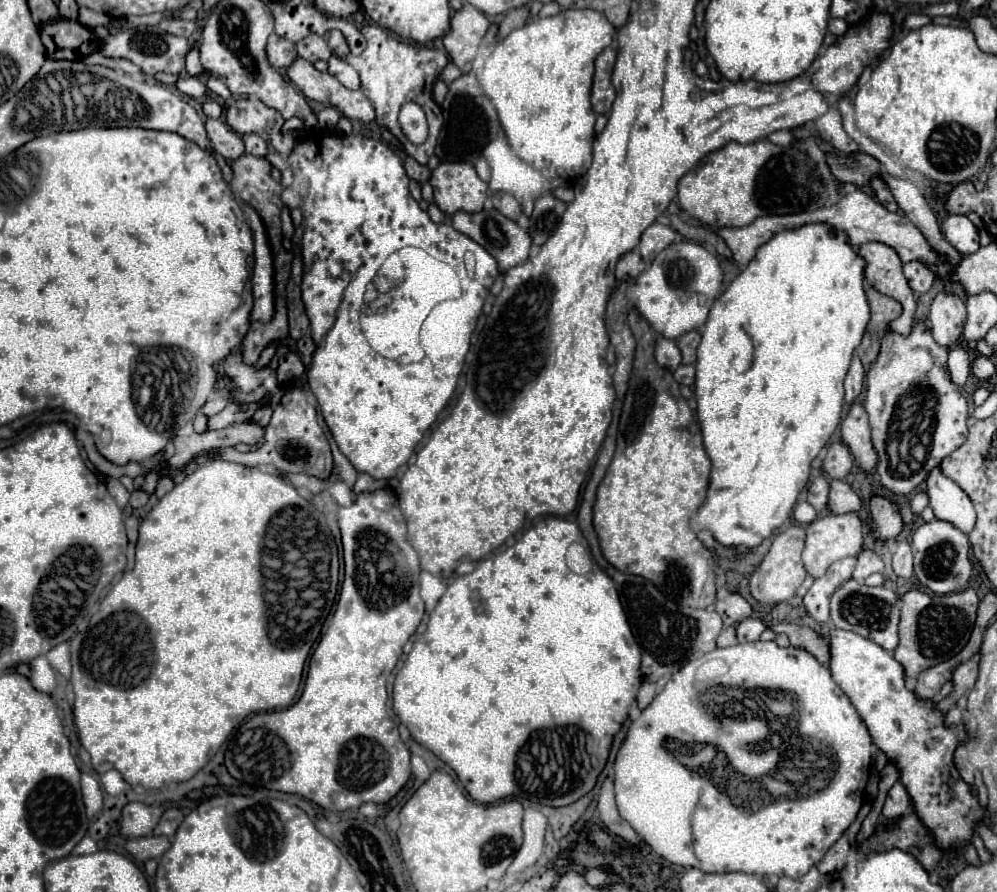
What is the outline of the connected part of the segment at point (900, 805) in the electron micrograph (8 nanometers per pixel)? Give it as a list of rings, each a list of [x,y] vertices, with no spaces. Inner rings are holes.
[[[898,781],[894,783],[894,787],[890,789],[888,793],[888,799],[886,799],[886,805],[884,805],[884,817],[886,817],[886,823],[896,823],[896,819],[900,815],[906,815],[910,813],[910,795],[906,791],[906,787]]]

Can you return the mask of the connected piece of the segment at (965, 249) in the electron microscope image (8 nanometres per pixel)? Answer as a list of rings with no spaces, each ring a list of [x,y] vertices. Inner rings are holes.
[[[946,215],[942,219],[942,233],[946,241],[964,255],[974,253],[980,247],[978,231],[966,215]]]

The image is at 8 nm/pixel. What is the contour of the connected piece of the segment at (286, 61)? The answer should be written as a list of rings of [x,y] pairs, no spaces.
[[[276,33],[270,35],[266,53],[268,53],[270,63],[272,63],[276,69],[280,69],[280,67],[290,67],[290,63],[294,63],[294,59],[298,57],[294,43],[290,43],[288,39],[278,37]]]

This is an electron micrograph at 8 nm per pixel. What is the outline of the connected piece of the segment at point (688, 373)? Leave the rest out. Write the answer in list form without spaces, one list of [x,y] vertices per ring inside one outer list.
[[[680,365],[680,367],[674,371],[674,379],[676,379],[680,385],[692,387],[692,385],[694,385],[694,365]]]

